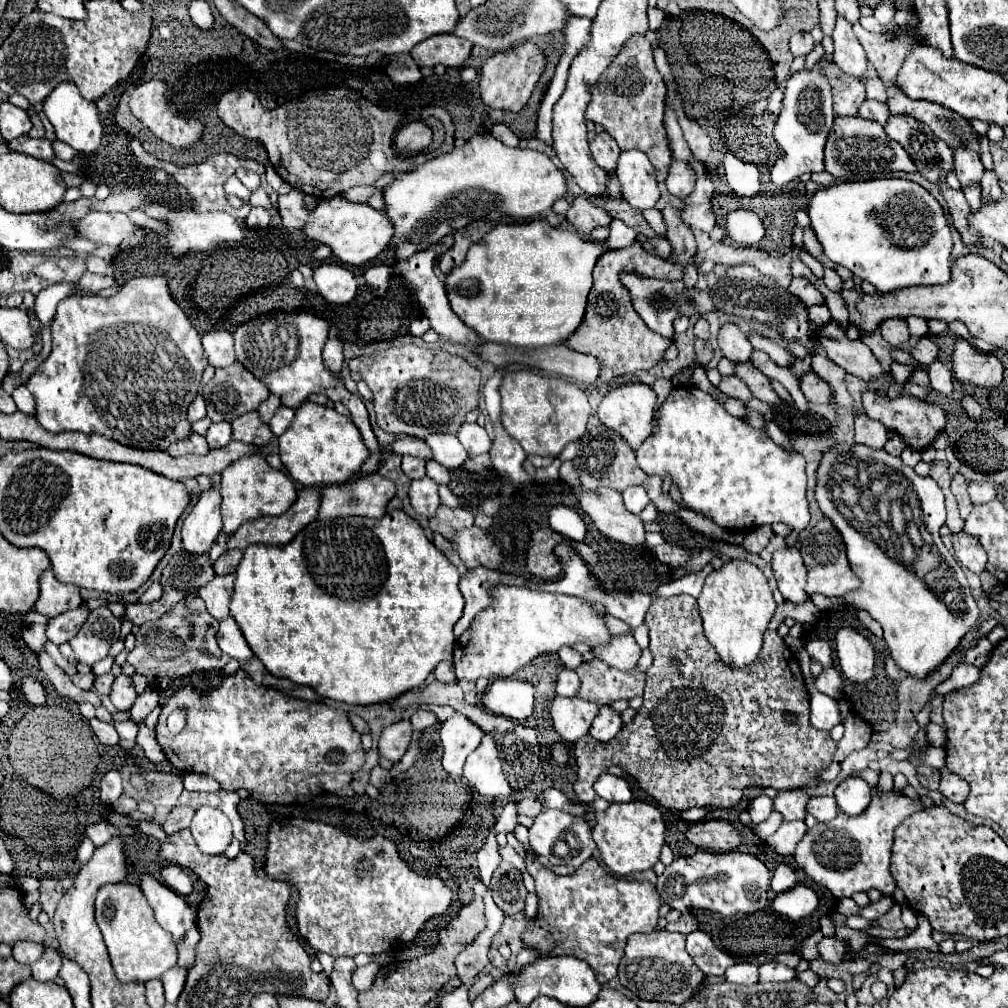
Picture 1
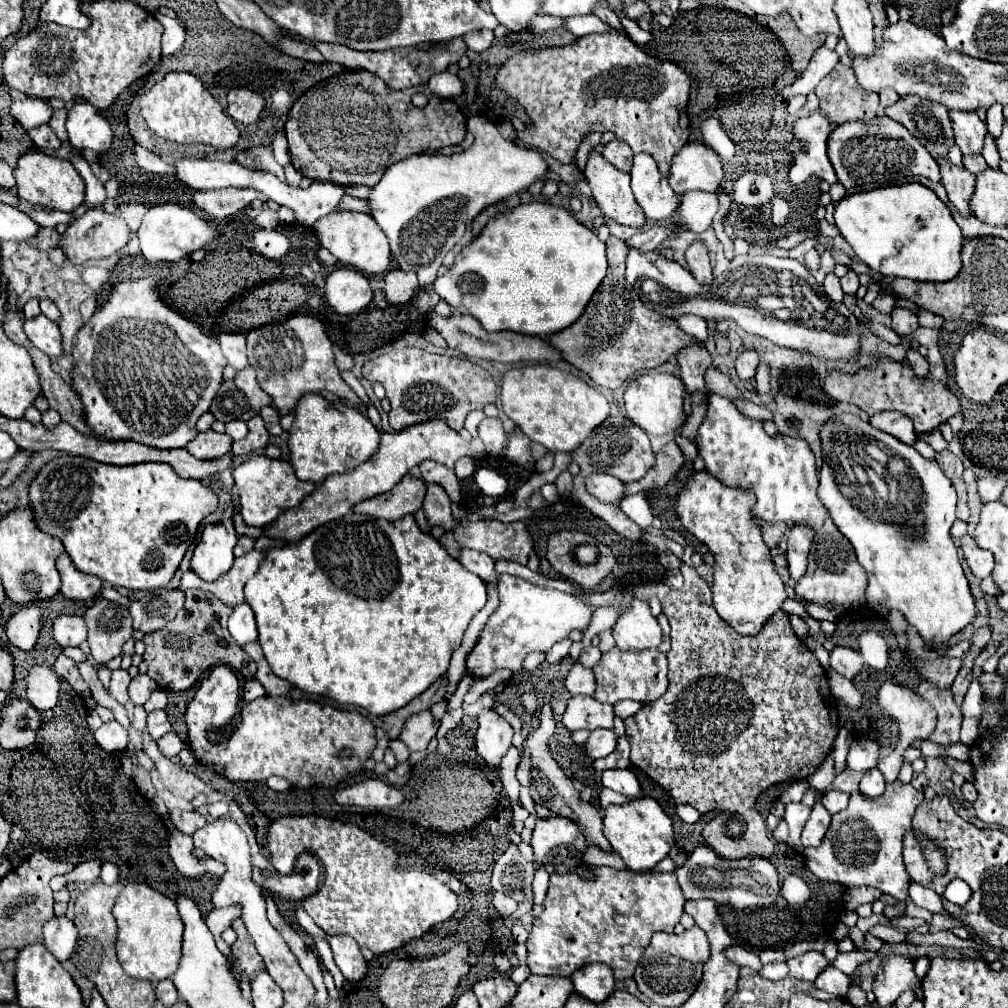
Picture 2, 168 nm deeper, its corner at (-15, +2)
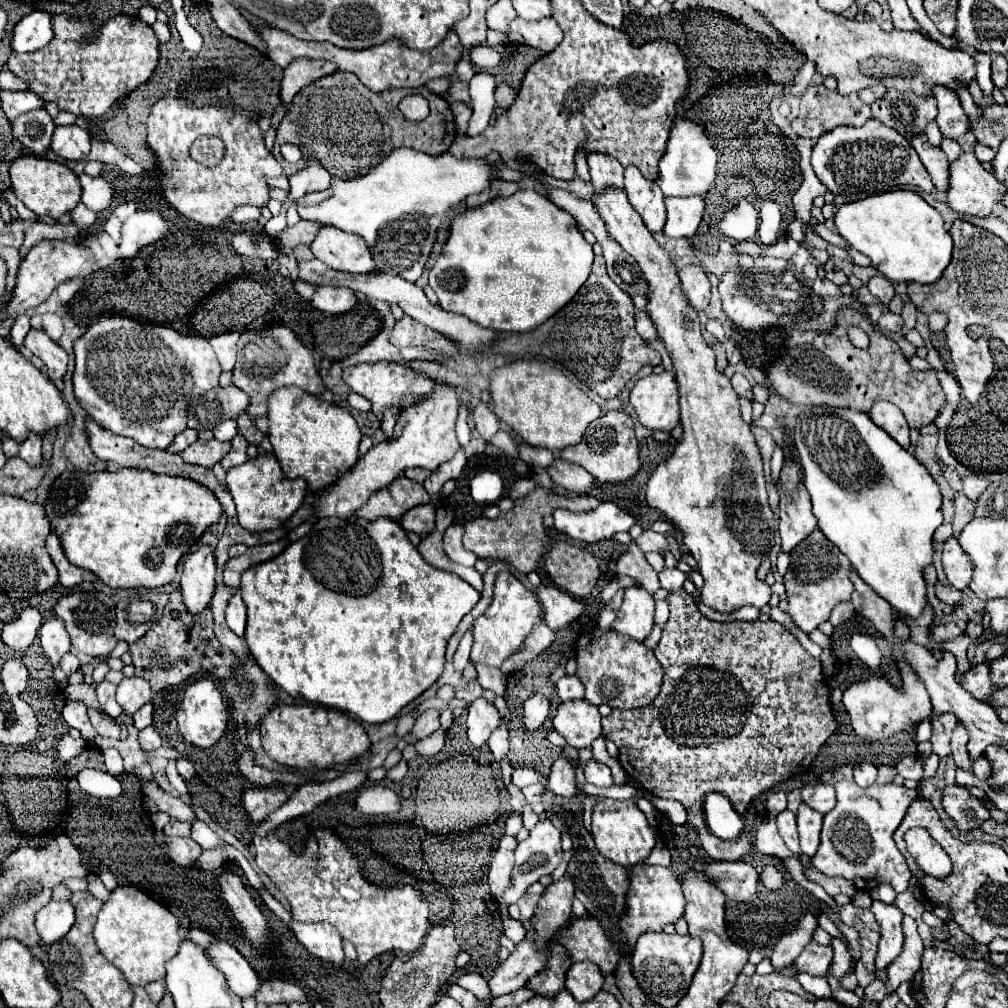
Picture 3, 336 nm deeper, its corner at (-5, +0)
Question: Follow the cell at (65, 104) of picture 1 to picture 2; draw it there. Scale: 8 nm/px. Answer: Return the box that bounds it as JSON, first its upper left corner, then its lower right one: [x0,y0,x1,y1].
[67,102,113,152]

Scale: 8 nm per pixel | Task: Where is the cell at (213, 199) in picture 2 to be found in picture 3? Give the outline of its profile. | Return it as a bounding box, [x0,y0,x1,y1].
[147,96,275,226]

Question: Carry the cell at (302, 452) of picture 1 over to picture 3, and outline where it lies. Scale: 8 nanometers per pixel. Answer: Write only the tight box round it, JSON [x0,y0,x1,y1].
[269,388,361,492]

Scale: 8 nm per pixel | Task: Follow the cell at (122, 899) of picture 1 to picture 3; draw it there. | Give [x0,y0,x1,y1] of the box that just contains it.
[93,886,181,986]

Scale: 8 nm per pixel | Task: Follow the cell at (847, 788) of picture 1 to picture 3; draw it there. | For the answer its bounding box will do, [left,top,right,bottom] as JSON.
[853,762,877,788]

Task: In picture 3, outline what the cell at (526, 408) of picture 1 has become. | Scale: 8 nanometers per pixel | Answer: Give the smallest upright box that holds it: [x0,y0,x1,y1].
[489,360,601,452]

